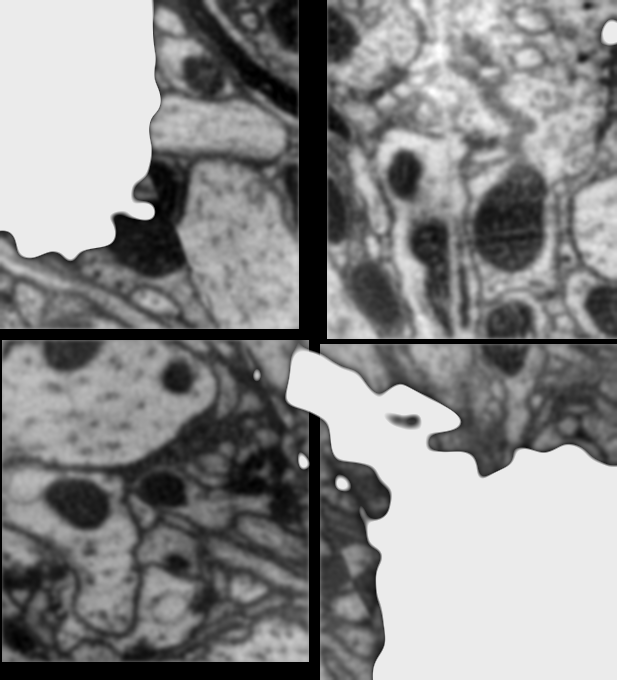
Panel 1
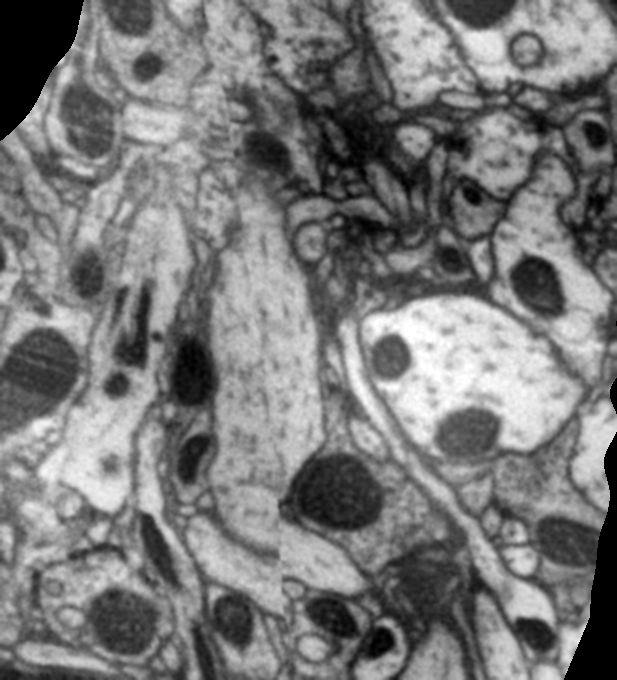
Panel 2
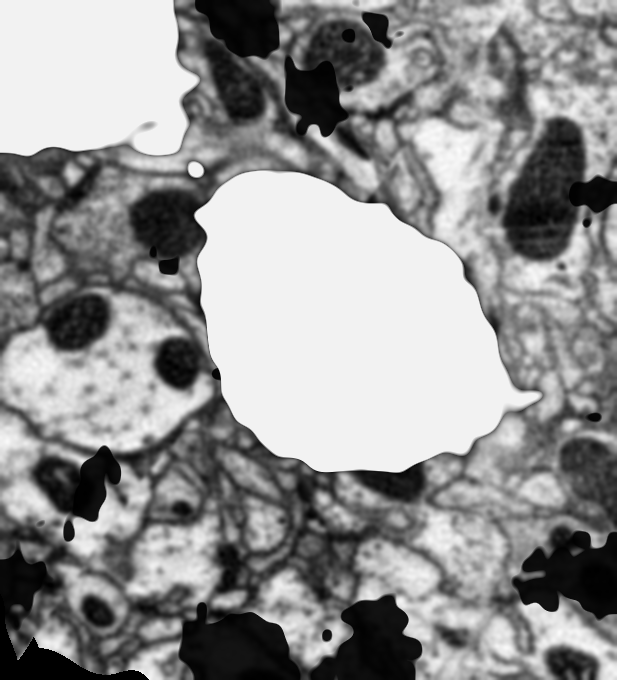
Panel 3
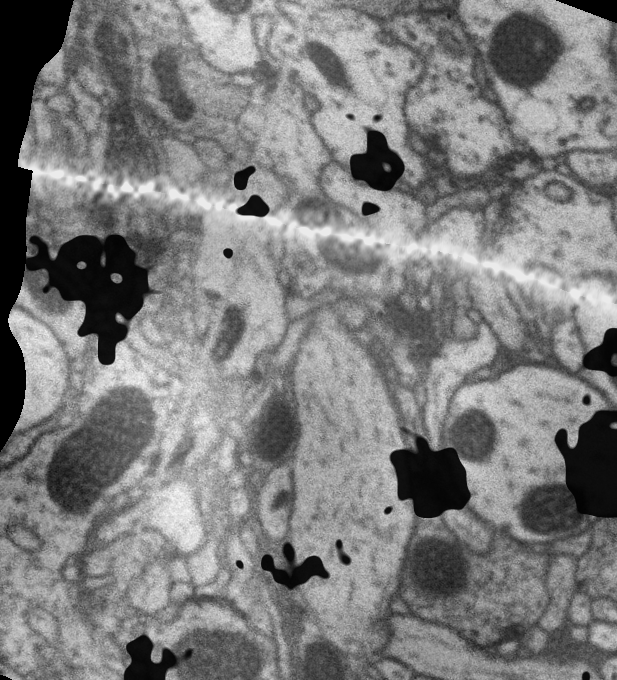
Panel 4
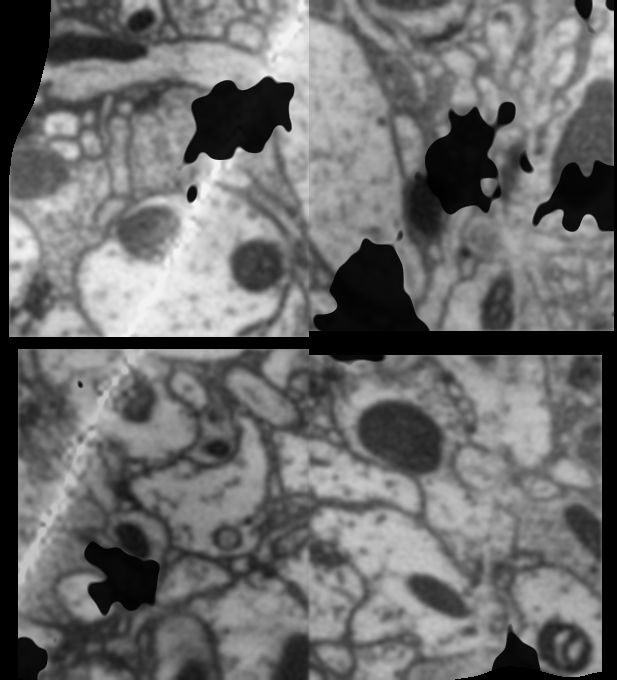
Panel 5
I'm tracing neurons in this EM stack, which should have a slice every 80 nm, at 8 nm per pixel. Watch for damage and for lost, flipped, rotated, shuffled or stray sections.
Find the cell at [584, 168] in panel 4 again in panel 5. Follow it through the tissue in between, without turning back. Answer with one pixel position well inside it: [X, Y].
[191, 576]

